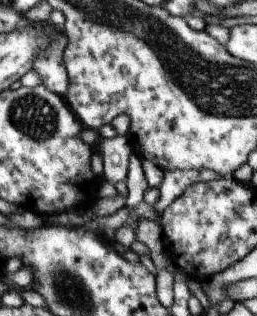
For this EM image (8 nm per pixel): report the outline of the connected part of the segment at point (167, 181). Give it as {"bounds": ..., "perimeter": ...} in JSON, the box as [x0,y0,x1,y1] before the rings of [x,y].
{"bounds":[153,170,220,214],"perimeter":[[[172,170],[172,172],[163,172],[162,184],[160,184],[160,198],[153,204],[156,214],[163,214],[165,208],[168,208],[175,198],[178,198],[188,186],[198,182],[208,182],[220,178],[218,172],[214,170]]]}

